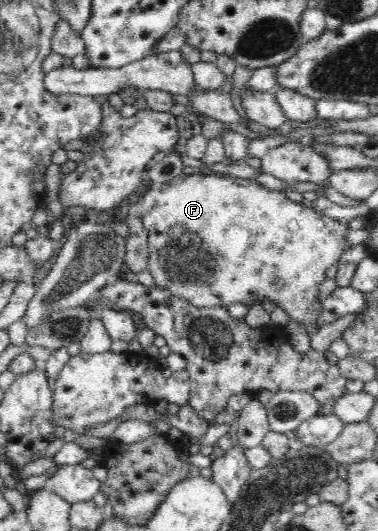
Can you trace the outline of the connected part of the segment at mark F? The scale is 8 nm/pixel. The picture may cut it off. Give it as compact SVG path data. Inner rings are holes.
M218 172L176 176L170 182L148 189L142 194L142 200L142 206L144 207L142 222L149 235L147 271L154 277L158 289L168 290L175 296L186 298L193 306L198 308L227 308L236 303L242 303L250 308L253 305L261 304L264 300L269 300L288 313L291 323L303 323L307 326L309 332L316 330L315 326L320 320L323 310L323 303L319 299L320 286L326 278L326 271L334 264L338 265L343 252L350 248L349 243L346 241L349 230L348 224L322 215L315 211L313 207L305 207L301 203L292 201L282 190L266 189L255 178L242 179Z

